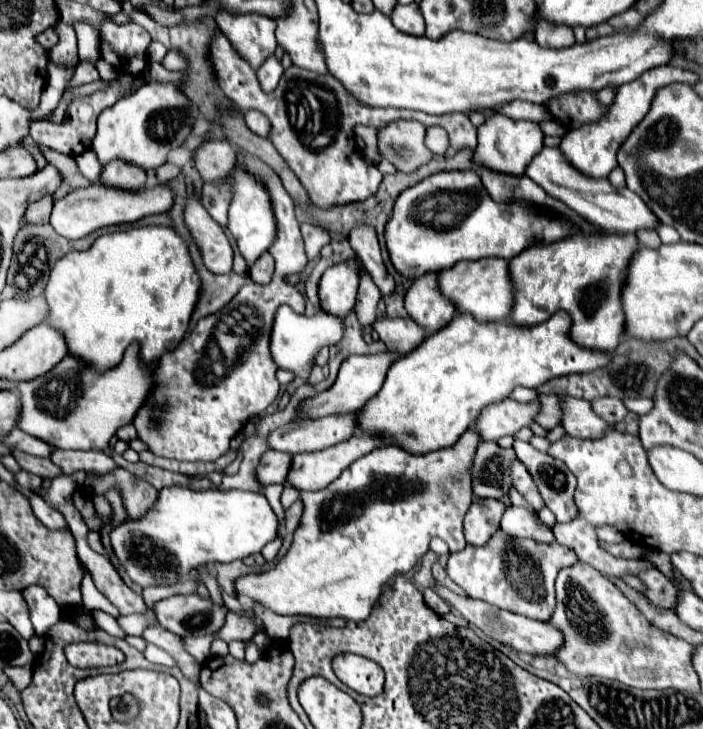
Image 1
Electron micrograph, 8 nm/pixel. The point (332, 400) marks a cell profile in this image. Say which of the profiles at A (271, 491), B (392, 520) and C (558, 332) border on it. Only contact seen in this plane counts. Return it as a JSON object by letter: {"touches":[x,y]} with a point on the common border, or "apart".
{"A":"apart","B":"apart","C":{"touches":[382,384]}}

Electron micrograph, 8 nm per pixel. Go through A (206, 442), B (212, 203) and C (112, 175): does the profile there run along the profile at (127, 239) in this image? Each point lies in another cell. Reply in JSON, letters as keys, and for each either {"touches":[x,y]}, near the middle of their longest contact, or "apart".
{"A":{"touches":[171,349]},"B":"apart","C":"apart"}

